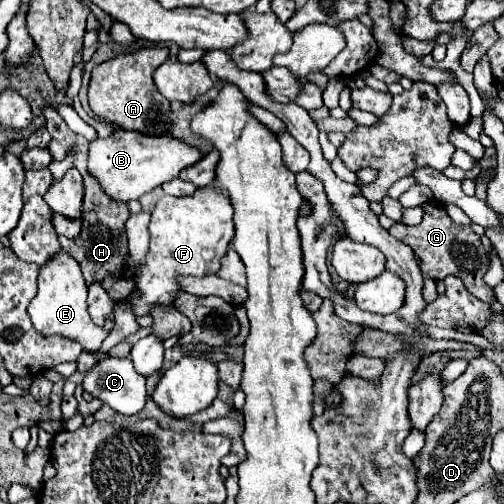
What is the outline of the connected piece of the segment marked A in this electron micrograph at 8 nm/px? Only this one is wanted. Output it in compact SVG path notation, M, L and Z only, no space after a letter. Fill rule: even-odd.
M140 48L130 54L120 54L112 60L102 62L92 70L92 80L88 88L88 100L92 112L104 122L120 130L136 130L146 136L166 134L172 126L170 100L164 98L154 84L154 70L168 60L168 48Z

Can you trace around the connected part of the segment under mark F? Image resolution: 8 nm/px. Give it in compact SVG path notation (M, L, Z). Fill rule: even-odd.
M214 186L210 188L198 188L194 196L190 198L174 198L174 196L162 196L152 210L152 220L150 220L150 250L146 254L146 264L136 268L136 284L134 290L138 296L128 296L122 302L130 306L134 316L146 316L152 312L154 306L172 306L178 294L182 294L182 286L178 284L178 276L206 276L206 274L218 274L220 270L220 260L226 256L228 246L232 242L234 234L234 208L230 198L222 192L216 190Z

